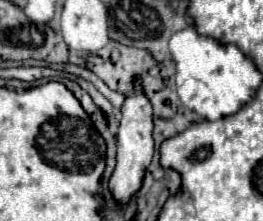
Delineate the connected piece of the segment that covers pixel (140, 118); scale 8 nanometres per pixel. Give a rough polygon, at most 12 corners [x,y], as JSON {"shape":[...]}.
{"shape":[[139,76],[117,130],[109,188],[125,204],[153,158],[153,110]]}

